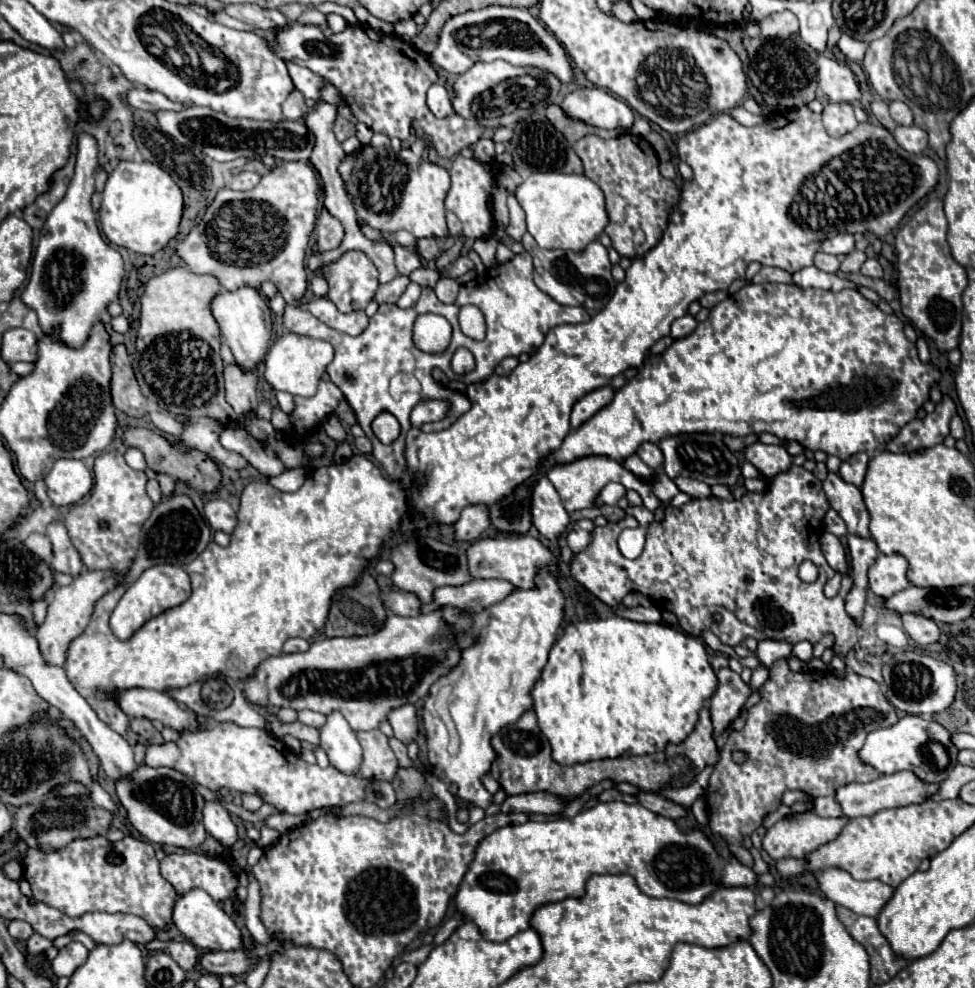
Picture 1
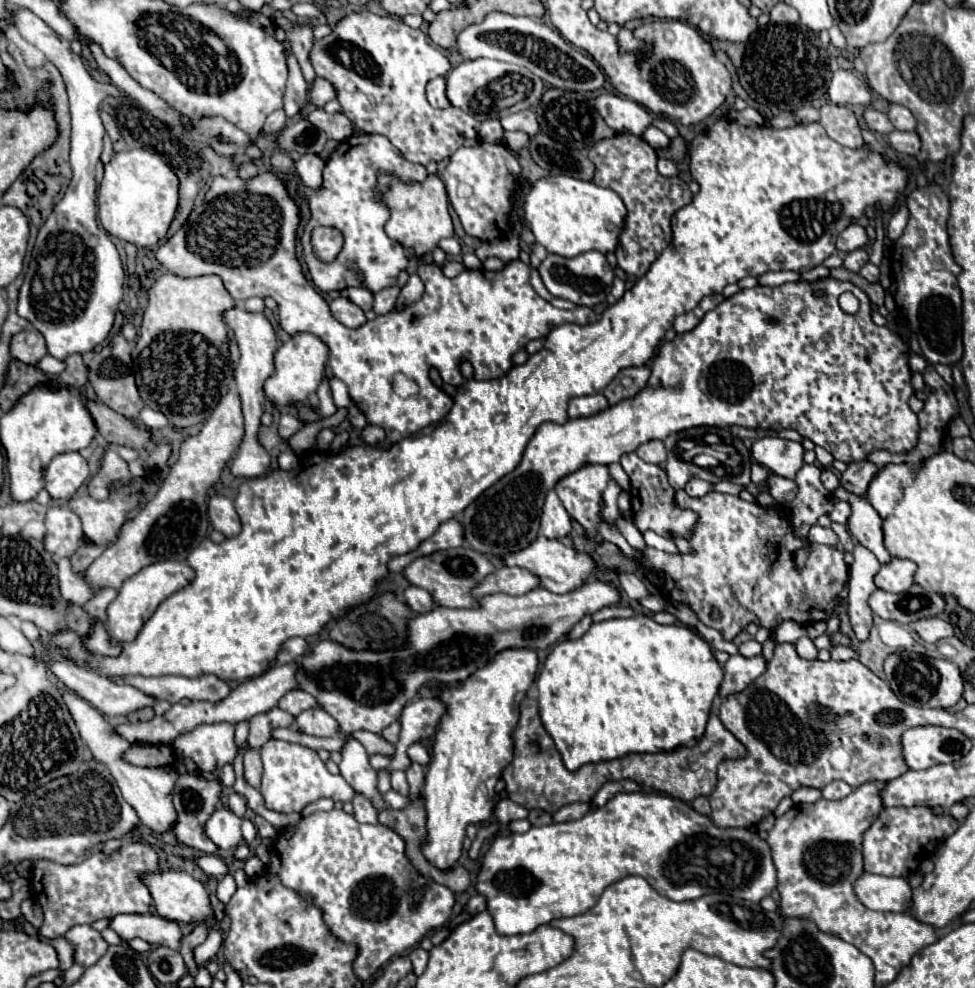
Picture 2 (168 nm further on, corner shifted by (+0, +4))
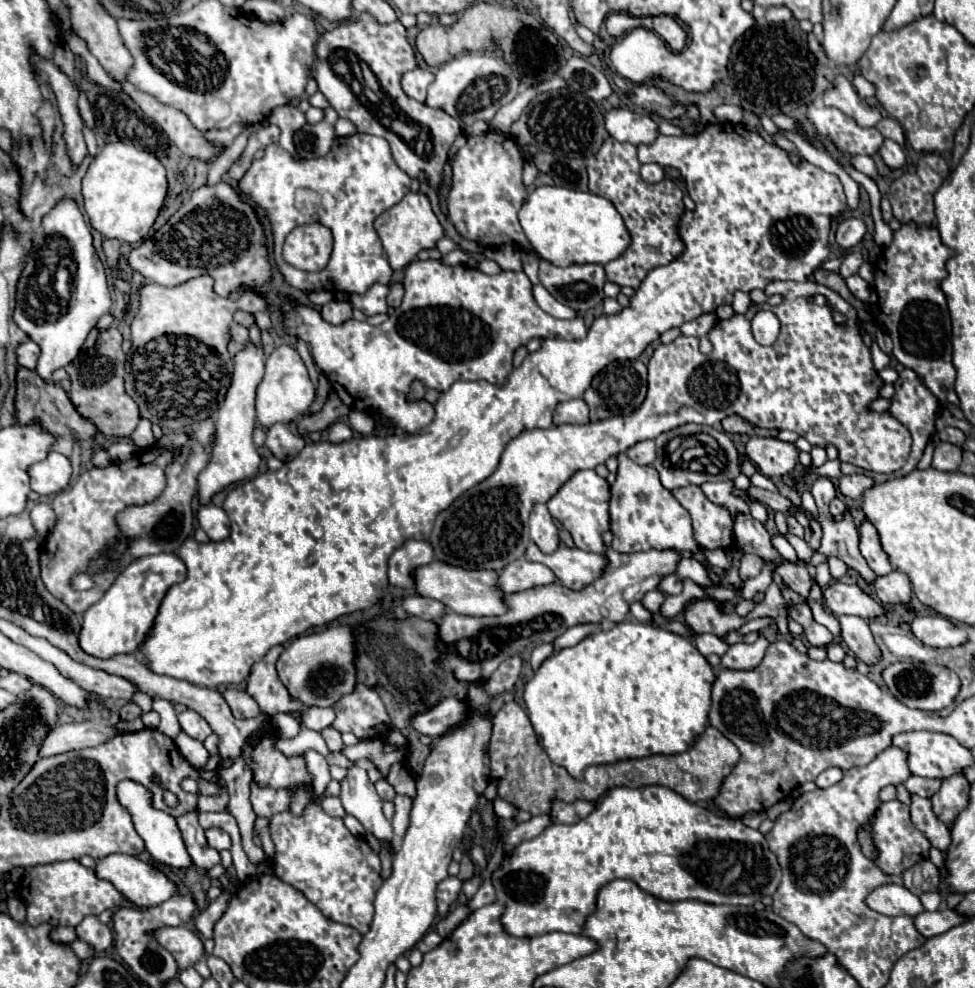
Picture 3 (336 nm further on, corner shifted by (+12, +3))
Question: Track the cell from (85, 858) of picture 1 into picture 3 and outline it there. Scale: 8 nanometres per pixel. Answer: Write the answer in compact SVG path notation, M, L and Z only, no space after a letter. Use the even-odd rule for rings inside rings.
M78 860L54 862L26 870L20 894L28 910L30 926L76 926L84 916L100 916L104 910L116 910L124 902L124 896L108 880L98 878L94 868L82 866Z

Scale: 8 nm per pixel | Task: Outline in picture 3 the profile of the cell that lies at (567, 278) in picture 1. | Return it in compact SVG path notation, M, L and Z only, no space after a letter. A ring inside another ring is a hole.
M540 260L540 284L564 306L586 312L604 300L602 286L606 282L600 264L570 264L566 268Z

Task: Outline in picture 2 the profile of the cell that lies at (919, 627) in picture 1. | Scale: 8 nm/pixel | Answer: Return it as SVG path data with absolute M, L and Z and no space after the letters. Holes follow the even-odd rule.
M932 617L932 619L920 619L914 623L916 633L926 641L926 643L938 643L940 639L952 637L954 627L952 623L944 621L942 617Z

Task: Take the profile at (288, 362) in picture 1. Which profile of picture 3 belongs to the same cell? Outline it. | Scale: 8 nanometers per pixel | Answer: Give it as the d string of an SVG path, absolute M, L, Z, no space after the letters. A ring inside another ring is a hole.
M278 346L266 360L266 374L258 384L256 392L256 414L258 422L264 428L270 428L276 422L292 422L296 416L304 414L314 400L314 384L308 378L308 370L300 354L292 346Z

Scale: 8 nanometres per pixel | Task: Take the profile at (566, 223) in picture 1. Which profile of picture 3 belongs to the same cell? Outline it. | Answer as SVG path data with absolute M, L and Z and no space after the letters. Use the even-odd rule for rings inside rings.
M538 186L528 192L518 218L534 252L554 266L586 262L606 264L620 256L630 244L628 230L614 204L592 192L562 186Z

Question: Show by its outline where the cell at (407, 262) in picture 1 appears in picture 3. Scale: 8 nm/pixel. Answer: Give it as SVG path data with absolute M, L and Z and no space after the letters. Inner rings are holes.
M352 134L346 138L336 138L326 156L312 158L312 160L294 160L278 144L270 144L264 150L264 156L260 160L254 160L250 170L242 176L240 190L244 194L248 194L254 200L254 204L266 208L268 218L272 222L272 232L274 232L274 258L276 258L280 272L292 286L296 286L304 292L328 290L328 278L330 278L330 284L336 292L364 294L376 282L390 284L392 268L390 268L386 252L380 244L380 238L374 236L374 220L378 214L382 214L384 210L388 210L390 206L394 206L396 202L400 202L404 198L404 194L410 190L410 176L396 166L394 158L390 154L390 146L384 138L370 136L370 134ZM298 220L316 220L316 222L328 226L334 234L332 258L330 258L328 266L320 272L312 274L312 272L296 270L288 262L282 260L284 238L298 226Z

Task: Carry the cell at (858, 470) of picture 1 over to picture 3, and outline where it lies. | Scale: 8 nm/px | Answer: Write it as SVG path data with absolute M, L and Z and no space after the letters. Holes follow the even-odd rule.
M850 474L850 476L840 476L838 480L838 490L852 500L860 500L864 490L870 488L874 484L874 480L866 474Z

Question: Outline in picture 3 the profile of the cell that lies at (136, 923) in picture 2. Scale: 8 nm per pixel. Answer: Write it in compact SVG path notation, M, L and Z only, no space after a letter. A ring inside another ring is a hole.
M162 926L162 928L152 930L150 936L154 936L154 940L176 958L180 970L194 966L204 954L202 940L186 926L176 926L176 928Z

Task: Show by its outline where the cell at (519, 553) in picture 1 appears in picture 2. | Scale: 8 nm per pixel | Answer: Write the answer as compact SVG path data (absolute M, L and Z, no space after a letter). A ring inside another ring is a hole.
M538 535L538 539L530 547L504 557L502 561L504 565L510 565L510 567L518 565L532 571L534 575L540 577L540 585L552 593L574 591L576 587L584 585L590 579L590 575L596 571L596 561L588 553L580 553L572 547L566 547L562 541L550 541L544 535Z

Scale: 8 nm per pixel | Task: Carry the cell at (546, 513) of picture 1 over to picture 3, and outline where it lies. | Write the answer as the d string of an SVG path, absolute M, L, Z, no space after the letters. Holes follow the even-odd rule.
M534 504L530 514L530 538L542 552L554 552L560 544L558 528L546 508L546 504Z

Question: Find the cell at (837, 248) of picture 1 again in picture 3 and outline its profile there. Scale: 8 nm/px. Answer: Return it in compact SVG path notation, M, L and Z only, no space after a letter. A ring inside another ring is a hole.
M848 218L844 220L840 226L838 226L838 232L836 232L836 244L844 250L850 250L852 246L856 246L862 236L866 232L866 226L862 220L858 218Z

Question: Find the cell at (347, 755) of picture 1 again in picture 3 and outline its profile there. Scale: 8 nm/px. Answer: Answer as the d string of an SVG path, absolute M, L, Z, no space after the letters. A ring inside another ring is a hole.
M350 766L346 778L340 782L340 800L346 814L352 814L362 822L362 826L372 832L382 842L392 842L394 832L390 822L382 814L382 800L368 780L362 766Z

